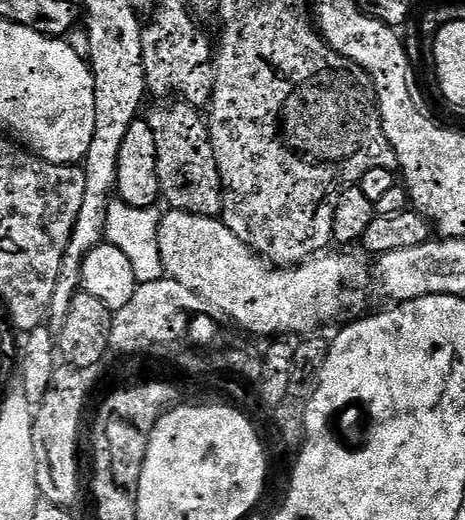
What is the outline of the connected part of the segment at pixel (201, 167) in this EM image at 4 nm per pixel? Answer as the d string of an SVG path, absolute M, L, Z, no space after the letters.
M181 101L174 103L159 104L162 106L154 108L146 115L148 126L154 134L161 200L167 202L173 212L217 218L223 212L223 188L208 124L195 106Z

